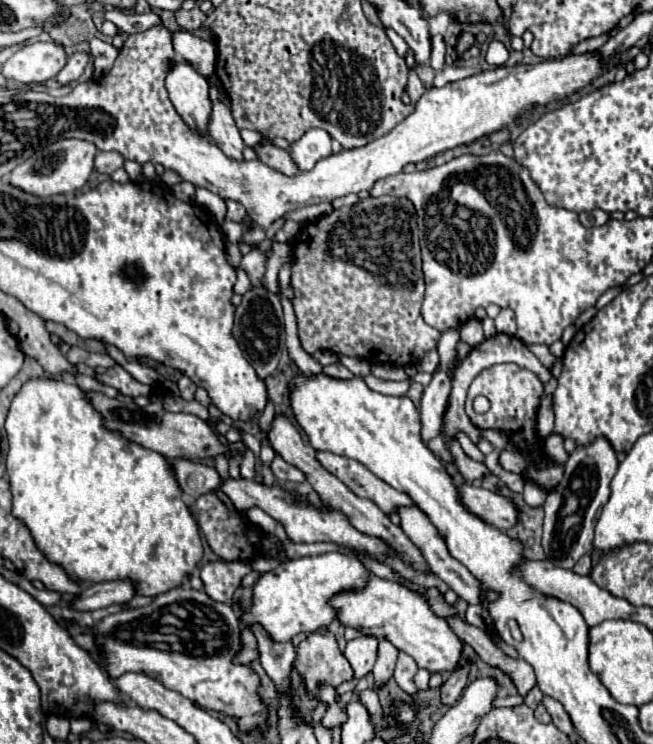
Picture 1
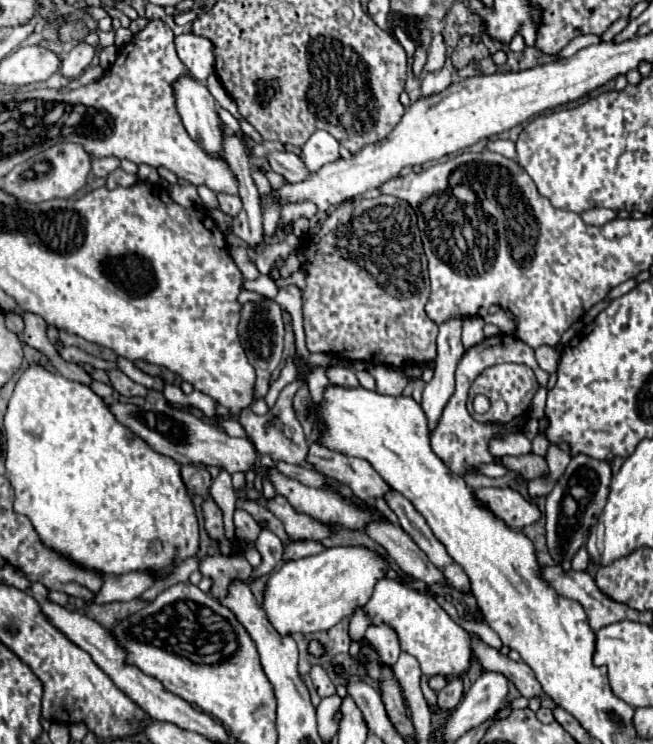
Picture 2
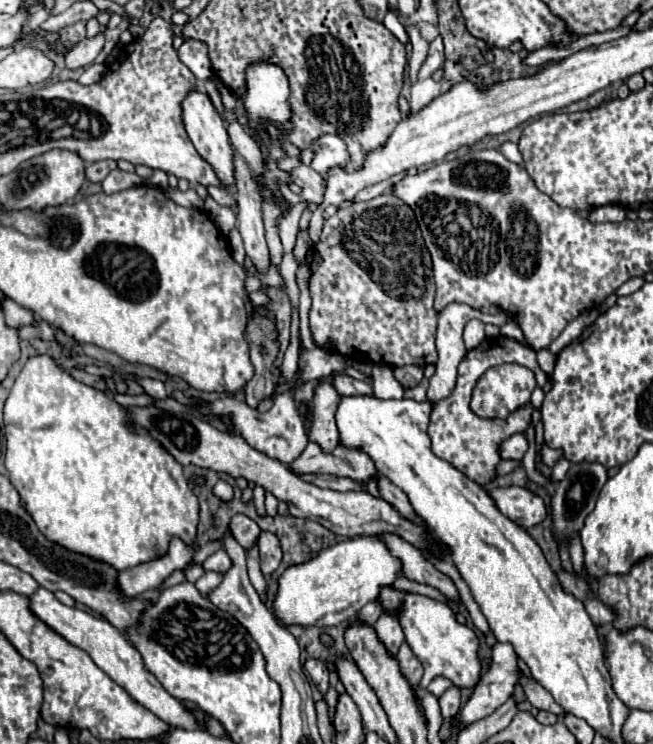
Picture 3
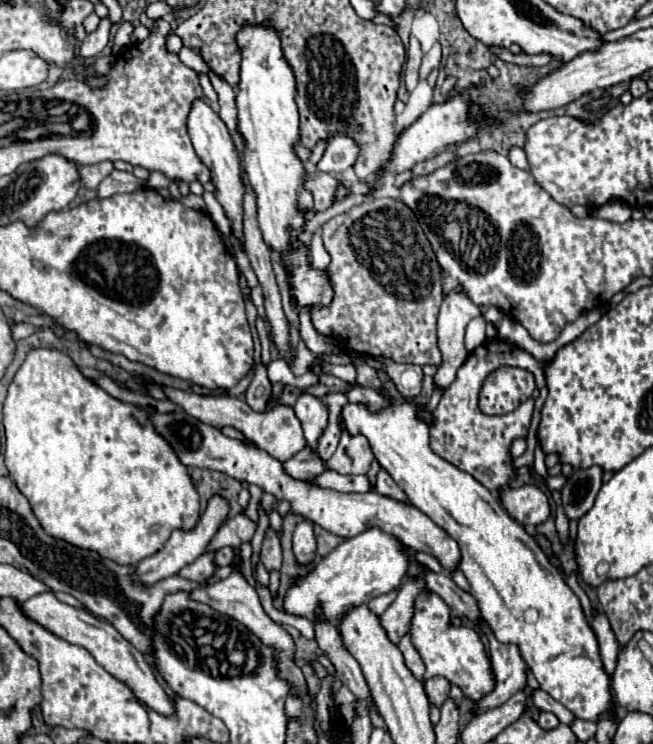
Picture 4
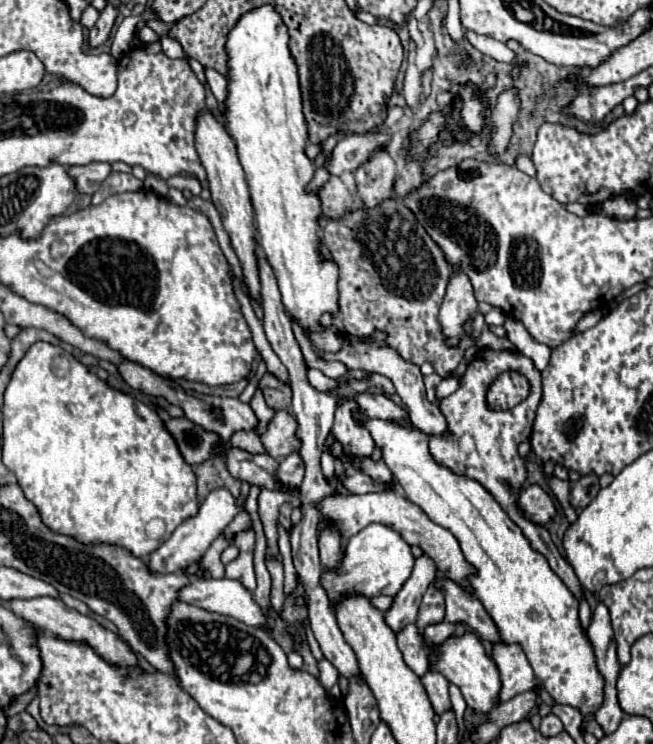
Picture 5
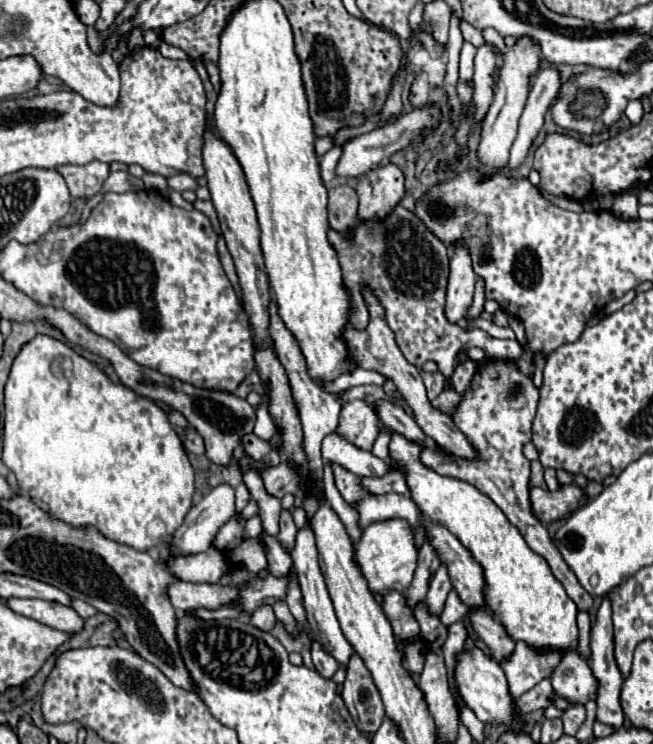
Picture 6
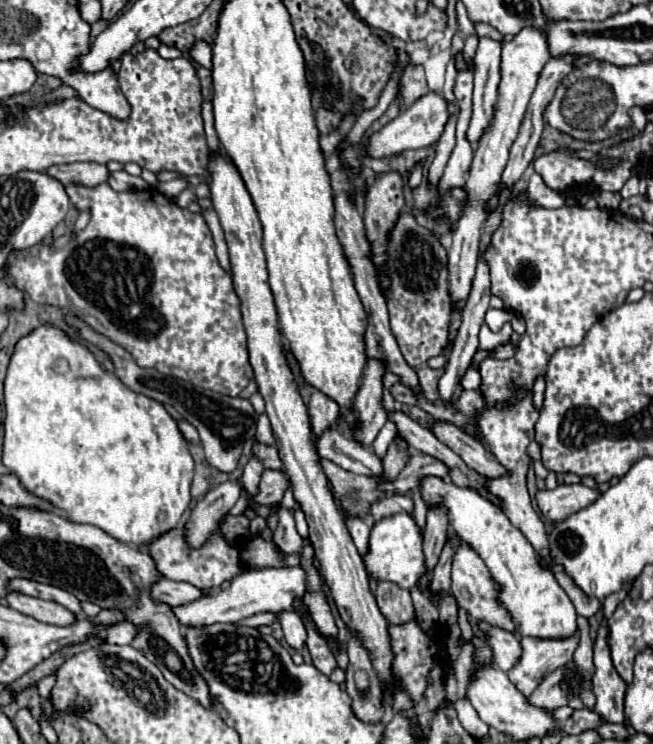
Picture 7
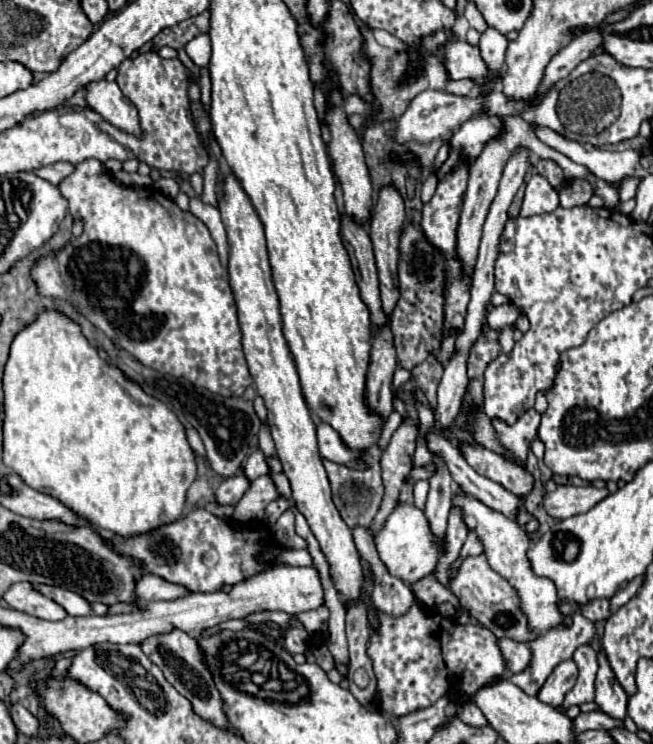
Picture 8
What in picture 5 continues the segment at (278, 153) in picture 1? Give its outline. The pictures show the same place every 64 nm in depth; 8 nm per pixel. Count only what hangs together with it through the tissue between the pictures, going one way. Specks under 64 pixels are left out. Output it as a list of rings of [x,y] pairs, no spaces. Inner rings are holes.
[[[330,176],[320,188],[318,188],[318,198],[322,202],[322,212],[328,218],[338,218],[346,212],[352,210],[354,200],[342,180],[338,176]]]

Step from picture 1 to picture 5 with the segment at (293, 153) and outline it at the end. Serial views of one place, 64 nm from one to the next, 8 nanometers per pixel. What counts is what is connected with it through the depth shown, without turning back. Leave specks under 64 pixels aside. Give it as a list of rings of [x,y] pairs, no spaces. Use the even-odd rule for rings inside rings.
[[[370,132],[370,134],[348,134],[344,138],[338,140],[338,144],[332,148],[330,158],[324,162],[324,168],[334,174],[340,176],[342,172],[350,170],[354,172],[362,162],[366,162],[366,158],[370,158],[370,154],[382,146],[390,144],[390,134],[386,132]]]

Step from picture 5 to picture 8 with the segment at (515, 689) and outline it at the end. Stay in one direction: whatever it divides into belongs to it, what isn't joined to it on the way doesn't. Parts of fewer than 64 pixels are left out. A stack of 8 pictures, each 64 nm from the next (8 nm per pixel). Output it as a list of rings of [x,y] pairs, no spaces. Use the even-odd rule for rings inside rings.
[[[574,614],[574,620],[572,620],[572,626],[558,626],[546,634],[540,634],[534,642],[528,642],[530,646],[530,652],[532,652],[532,658],[530,658],[530,666],[526,666],[526,670],[522,670],[522,674],[512,674],[510,676],[510,682],[514,682],[520,690],[524,690],[526,694],[530,696],[536,696],[538,690],[542,688],[542,684],[546,682],[546,678],[550,676],[550,672],[564,660],[570,660],[574,650],[582,644],[588,644],[594,636],[594,624],[590,620],[586,620],[582,614]]]

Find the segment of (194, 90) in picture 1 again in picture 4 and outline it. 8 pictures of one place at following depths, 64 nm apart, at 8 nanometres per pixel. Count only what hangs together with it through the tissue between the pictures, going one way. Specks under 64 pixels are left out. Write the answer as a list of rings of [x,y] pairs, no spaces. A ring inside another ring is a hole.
[[[196,98],[192,102],[192,108],[190,108],[190,114],[188,114],[188,124],[186,126],[188,126],[188,134],[192,138],[192,144],[194,144],[194,150],[196,150],[198,158],[212,172],[212,182],[216,186],[216,198],[224,206],[228,218],[232,220],[234,234],[240,240],[244,240],[244,236],[242,236],[242,196],[244,196],[244,184],[242,184],[242,178],[240,178],[238,152],[236,152],[236,146],[232,142],[232,136],[230,136],[226,124],[210,108],[210,104],[206,102],[206,98]]]

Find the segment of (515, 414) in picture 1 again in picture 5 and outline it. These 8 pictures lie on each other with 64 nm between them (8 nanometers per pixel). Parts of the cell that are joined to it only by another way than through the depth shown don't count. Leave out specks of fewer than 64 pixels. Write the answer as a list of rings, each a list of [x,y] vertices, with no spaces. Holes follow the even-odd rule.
[[[508,370],[498,374],[486,392],[486,406],[490,410],[508,410],[520,404],[530,394],[530,382],[524,374]]]

